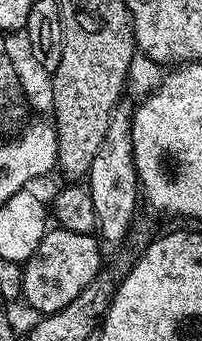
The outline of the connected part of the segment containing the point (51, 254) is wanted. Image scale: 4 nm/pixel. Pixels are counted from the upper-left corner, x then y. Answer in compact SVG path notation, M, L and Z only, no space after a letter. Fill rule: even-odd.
M58 226L47 230L43 241L36 248L34 257L23 264L22 299L28 300L43 316L51 316L69 306L69 302L73 302L73 298L77 298L81 290L85 290L100 275L99 267L103 264L103 256L99 253L98 243L100 244L100 241L92 234L77 234L73 230L65 230Z

